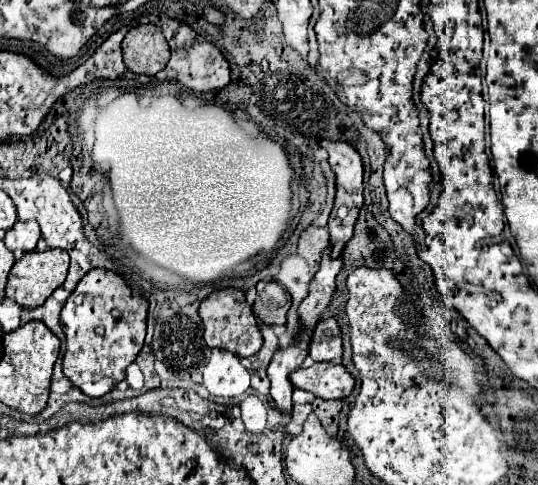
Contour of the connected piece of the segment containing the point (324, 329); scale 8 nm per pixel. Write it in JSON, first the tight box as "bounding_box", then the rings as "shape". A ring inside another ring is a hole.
{"bounding_box":[308,317,342,361],"shape":[[[332,317],[314,327],[308,349],[314,361],[336,361],[342,357],[340,329]]]}

